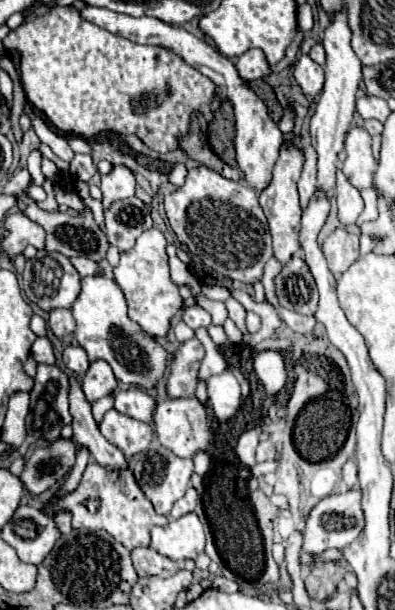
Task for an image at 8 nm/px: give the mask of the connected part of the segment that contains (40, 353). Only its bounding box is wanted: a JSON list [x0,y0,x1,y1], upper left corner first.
[32,336,54,364]

